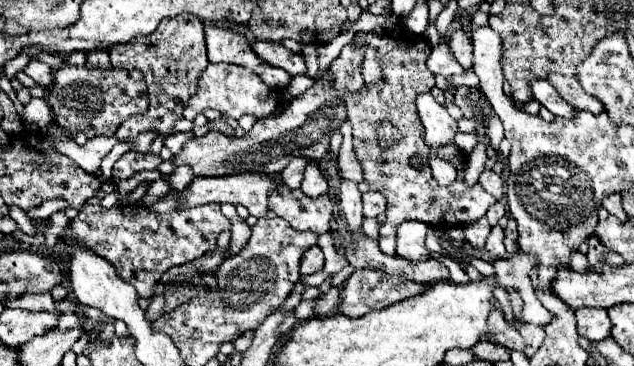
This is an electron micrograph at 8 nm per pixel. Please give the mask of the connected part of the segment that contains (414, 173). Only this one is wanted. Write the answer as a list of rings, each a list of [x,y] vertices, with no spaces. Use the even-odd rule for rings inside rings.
[[[398,24],[394,30],[384,32],[382,36],[370,32],[358,34],[358,42],[364,42],[368,46],[364,54],[362,64],[362,76],[364,76],[364,88],[358,94],[348,94],[344,98],[348,108],[348,122],[352,124],[354,134],[354,148],[358,154],[358,160],[364,168],[364,180],[370,184],[370,190],[380,192],[388,206],[386,206],[386,220],[380,224],[380,236],[378,244],[382,252],[396,254],[396,230],[406,220],[422,220],[432,228],[448,230],[472,224],[480,220],[486,210],[496,202],[494,196],[490,196],[480,184],[474,184],[472,188],[464,182],[464,162],[466,154],[452,142],[452,146],[440,146],[436,154],[448,162],[452,162],[458,168],[458,178],[450,186],[440,186],[428,166],[428,154],[430,146],[424,142],[424,128],[418,118],[414,100],[420,92],[430,92],[434,86],[434,74],[426,68],[426,58],[430,54],[430,46],[422,36],[416,36],[408,32],[402,24]],[[388,120],[392,126],[396,126],[402,134],[402,138],[386,148],[378,144],[378,126]],[[420,156],[422,166],[412,166],[412,158]]]

